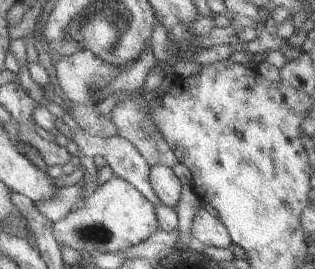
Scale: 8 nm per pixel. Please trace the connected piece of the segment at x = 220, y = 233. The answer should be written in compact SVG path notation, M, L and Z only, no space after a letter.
M204 207L198 208L192 219L191 233L206 247L229 247L233 245L232 239L227 233L223 222L214 217Z

